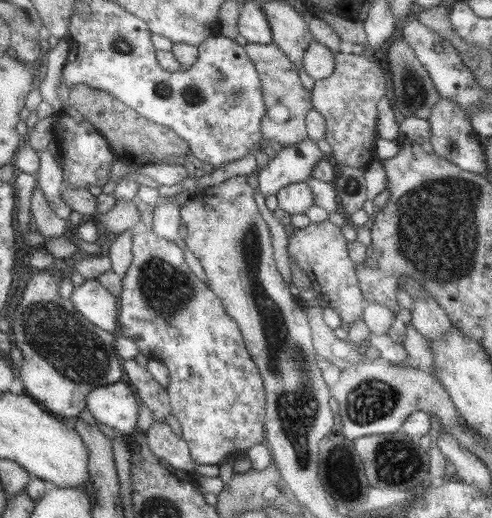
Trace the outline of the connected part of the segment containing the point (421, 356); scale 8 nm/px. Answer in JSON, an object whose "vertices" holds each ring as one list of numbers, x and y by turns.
{"vertices":[[412,325,406,327,401,346,407,353,406,359,390,364,394,364,397,367,411,367,424,373,430,373,436,378,433,373,435,369,432,348,429,346,428,341,418,331,414,330]]}

